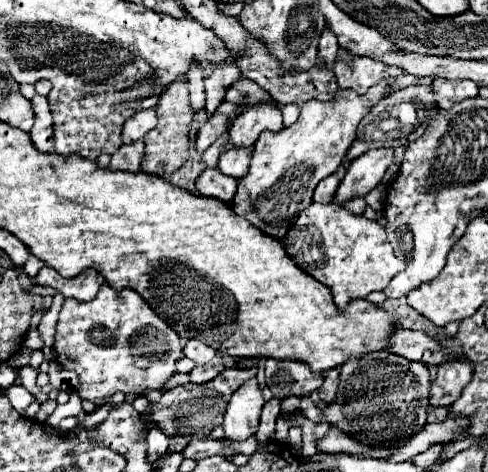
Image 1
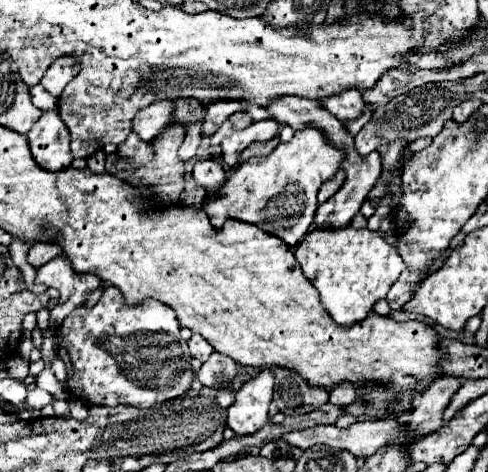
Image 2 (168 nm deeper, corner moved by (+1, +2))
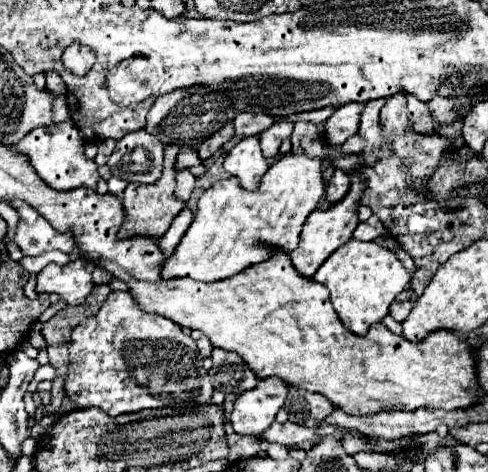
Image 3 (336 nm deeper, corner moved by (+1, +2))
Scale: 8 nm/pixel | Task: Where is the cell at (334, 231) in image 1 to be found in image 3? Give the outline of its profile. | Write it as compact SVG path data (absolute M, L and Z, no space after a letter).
M351 238L325 260L313 280L329 288L333 308L337 310L343 326L357 336L365 336L373 324L381 322L389 314L389 306L409 282L409 272L391 250L381 248L375 242Z

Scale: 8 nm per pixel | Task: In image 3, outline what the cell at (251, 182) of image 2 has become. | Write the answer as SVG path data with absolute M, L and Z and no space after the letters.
M285 154L279 158L263 176L259 190L247 192L239 186L235 178L225 178L215 182L211 188L203 192L197 204L197 214L187 234L179 242L173 256L169 256L163 264L161 276L169 278L193 278L203 282L217 282L229 276L247 270L253 264L265 262L273 252L291 252L299 244L301 228L307 216L317 208L317 202L325 196L325 180L321 176L321 162L317 158L307 158L305 154Z

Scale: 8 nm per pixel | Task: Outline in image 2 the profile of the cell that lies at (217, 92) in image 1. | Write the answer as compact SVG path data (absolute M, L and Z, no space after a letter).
M217 100L205 106L205 122L203 122L203 134L213 134L225 120L229 114L245 110L249 106L249 102L245 100Z

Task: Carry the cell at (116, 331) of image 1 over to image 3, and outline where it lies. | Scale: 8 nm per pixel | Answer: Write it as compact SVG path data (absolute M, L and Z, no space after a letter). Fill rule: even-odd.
M111 292L101 310L73 330L69 352L71 352L71 364L65 382L67 396L79 408L97 406L109 416L139 412L145 408L195 408L209 404L215 390L203 368L203 358L193 338L183 334L181 326L175 324L173 320L159 314L143 312L129 292ZM153 366L159 370L165 368L165 376L153 378L151 376Z

